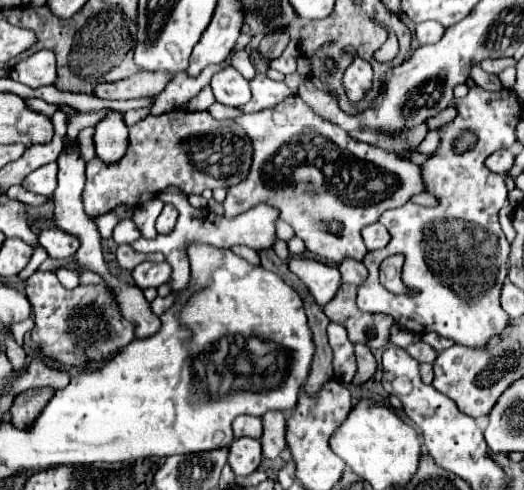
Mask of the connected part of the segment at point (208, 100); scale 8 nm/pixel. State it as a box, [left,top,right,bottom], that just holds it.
[181,86,215,112]

